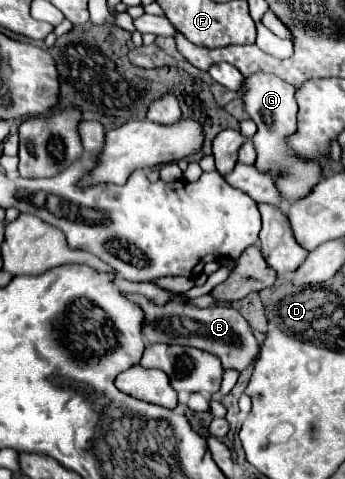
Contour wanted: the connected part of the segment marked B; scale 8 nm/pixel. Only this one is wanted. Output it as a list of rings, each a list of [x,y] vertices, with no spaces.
[[[124,293],[126,299],[136,303],[144,311],[144,321],[142,321],[142,333],[146,343],[166,343],[166,345],[188,345],[188,347],[198,347],[202,351],[210,351],[220,357],[224,369],[246,369],[252,359],[258,353],[258,343],[250,331],[250,325],[246,319],[232,307],[216,305],[216,307],[206,307],[198,309],[188,303],[184,295],[172,295],[166,305],[156,305],[144,295],[136,293]]]

